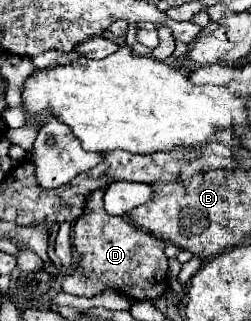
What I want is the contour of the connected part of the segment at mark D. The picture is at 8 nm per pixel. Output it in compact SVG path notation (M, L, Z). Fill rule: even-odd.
M94 190L88 198L82 216L74 224L72 246L80 254L80 270L86 274L84 280L78 276L64 276L62 290L76 296L94 296L104 288L120 290L136 300L152 300L168 288L168 256L164 254L166 244L156 240L150 232L128 224L122 216L110 216L104 212L104 190Z

